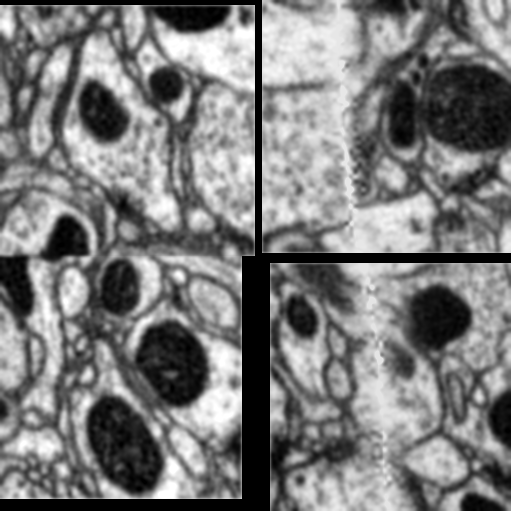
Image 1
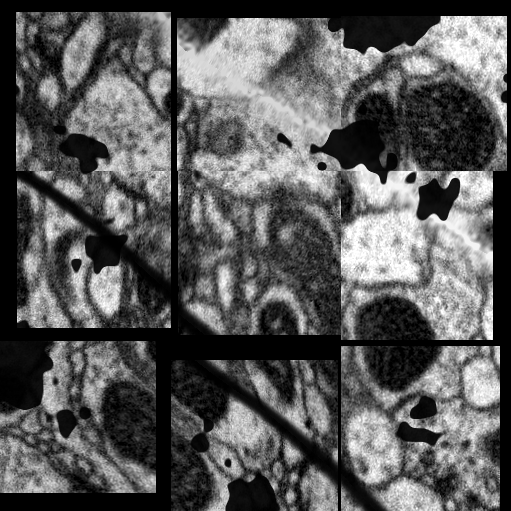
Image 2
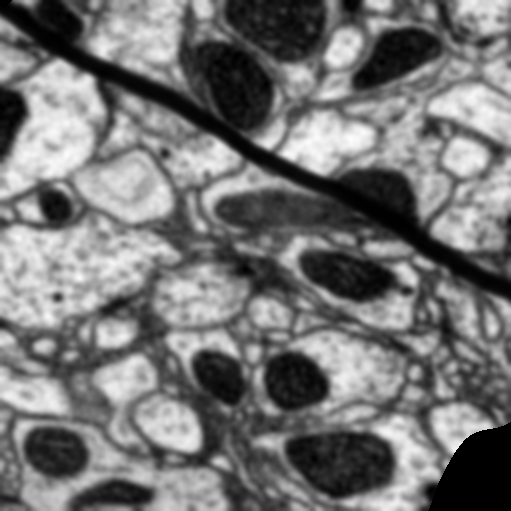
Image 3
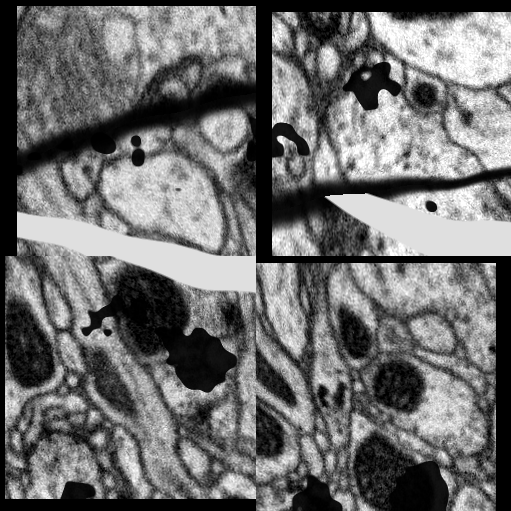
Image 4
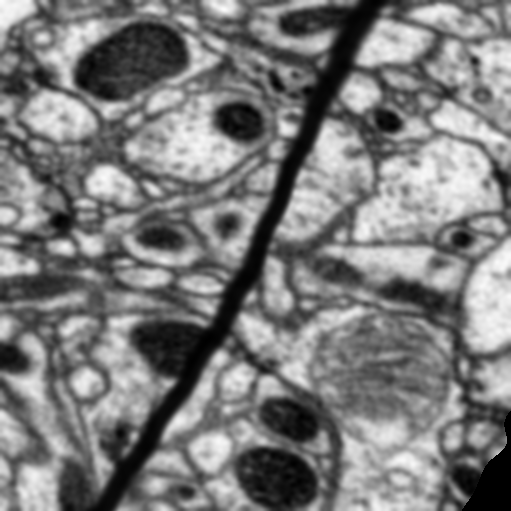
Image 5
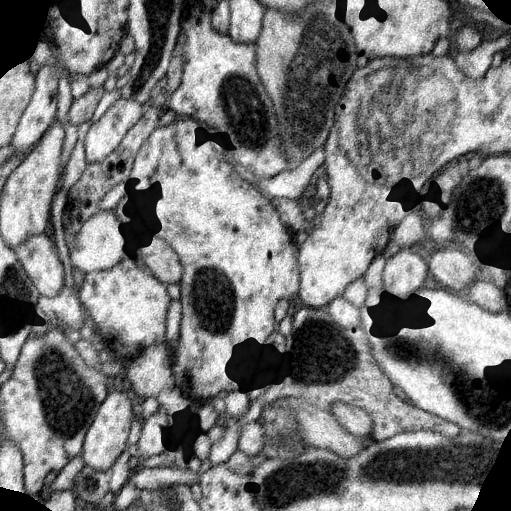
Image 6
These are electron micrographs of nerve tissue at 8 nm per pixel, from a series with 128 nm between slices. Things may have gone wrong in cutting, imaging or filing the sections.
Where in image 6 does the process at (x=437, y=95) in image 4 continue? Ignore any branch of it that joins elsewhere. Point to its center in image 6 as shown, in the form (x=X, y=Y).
(x=246, y=13)

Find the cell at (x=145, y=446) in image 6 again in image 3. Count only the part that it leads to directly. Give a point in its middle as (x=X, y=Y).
(x=380, y=295)

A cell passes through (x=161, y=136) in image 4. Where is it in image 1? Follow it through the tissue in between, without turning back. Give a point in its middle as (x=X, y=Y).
(x=389, y=174)

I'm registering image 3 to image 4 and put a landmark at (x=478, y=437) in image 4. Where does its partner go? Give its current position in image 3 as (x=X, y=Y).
(x=386, y=367)

